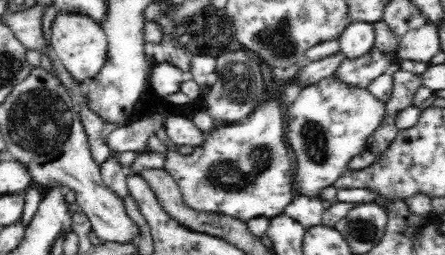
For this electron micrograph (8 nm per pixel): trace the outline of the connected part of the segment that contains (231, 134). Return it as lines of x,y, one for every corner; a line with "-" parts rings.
271,92
271,96
267,96
266,100
264,100
264,102
260,104
260,106
254,108
254,112
252,112
252,114
250,114
250,116
248,116
246,120
240,120
240,122
234,122
234,124
230,125
217,125
216,128
214,128
212,131
208,131
204,138
204,142
202,142
200,146
196,146
193,152
188,155
180,154
176,145
170,140
170,137
168,137
166,133
165,120
172,114
169,113
168,102
164,101
163,107
161,107
161,110
159,112
157,112
162,114
162,118
164,119
164,121
162,123
162,126
156,132
156,135
157,138
166,145
166,148
168,150
163,168
166,169
170,173
170,176
172,176
172,178
177,182
177,185
180,189
180,194
182,194
182,201
184,201
184,205
186,205
186,207
196,212
212,212
217,213
219,216
232,216
234,218
237,218
238,220
243,220
244,222
247,222
248,220
250,220
250,218
260,218
260,216
262,216
262,218
268,219
274,218
274,216
282,214
285,211
286,206
293,202
294,198
296,197
296,195
292,191
295,183
295,174
294,168
292,168
292,166
294,166
294,162
292,162
292,158
290,158
288,155
290,151
288,151
287,140
285,140
287,118
285,118
284,108
282,108
280,100
278,99
278,97
272,97
273,94
274,93

